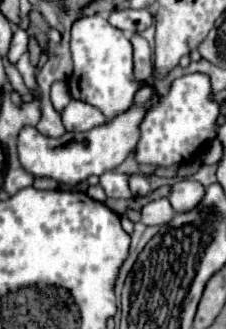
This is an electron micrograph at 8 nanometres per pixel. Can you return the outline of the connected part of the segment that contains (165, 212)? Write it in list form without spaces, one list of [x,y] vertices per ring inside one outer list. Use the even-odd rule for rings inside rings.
[[[167,199],[151,201],[141,209],[141,223],[145,225],[165,225],[175,215]]]

